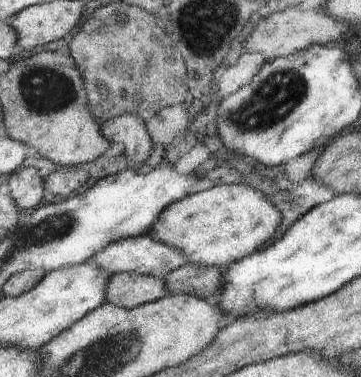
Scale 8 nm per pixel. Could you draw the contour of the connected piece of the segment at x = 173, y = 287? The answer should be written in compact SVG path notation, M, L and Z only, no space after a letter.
M185 264L168 273L163 279L169 295L189 294L215 300L217 291L222 291L221 278L225 268Z

